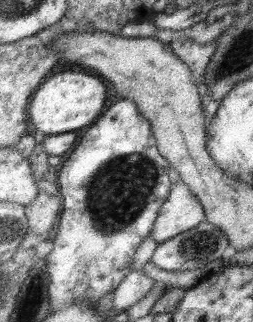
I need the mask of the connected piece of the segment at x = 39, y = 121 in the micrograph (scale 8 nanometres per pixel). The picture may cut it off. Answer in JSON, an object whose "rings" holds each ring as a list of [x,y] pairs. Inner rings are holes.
{"rings":[[[64,71],[48,77],[32,95],[28,104],[28,119],[40,133],[46,135],[42,147],[48,155],[62,155],[76,145],[76,131],[98,118],[106,101],[104,83],[80,71]]]}

